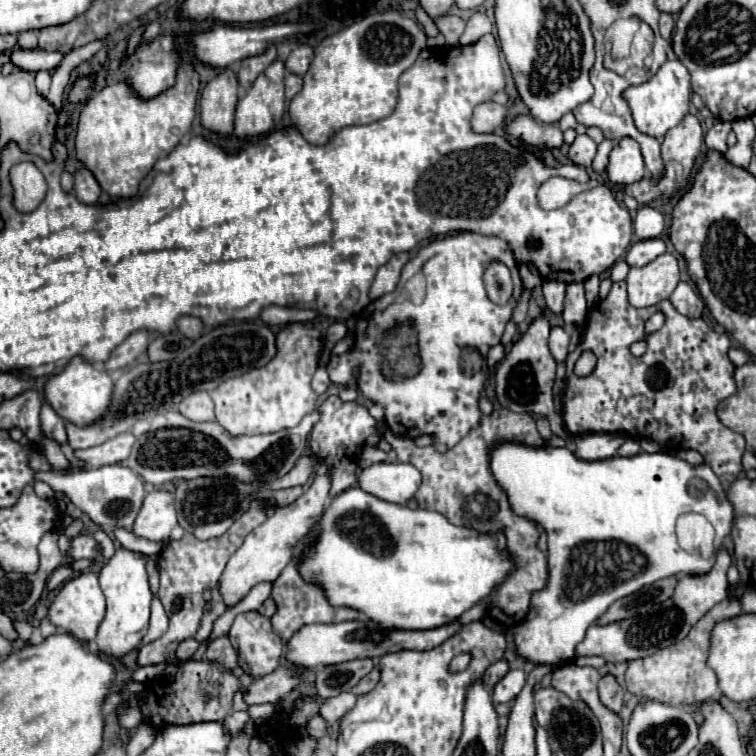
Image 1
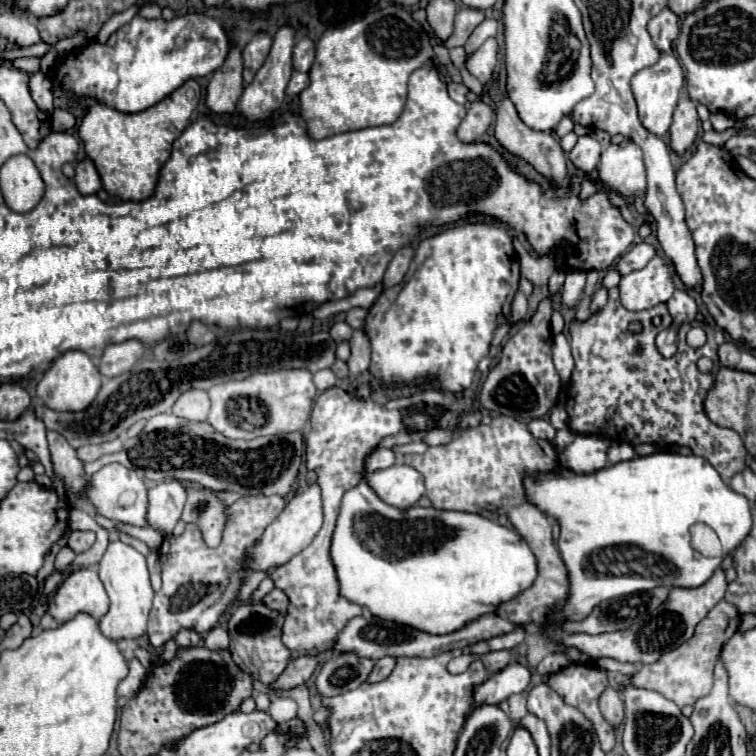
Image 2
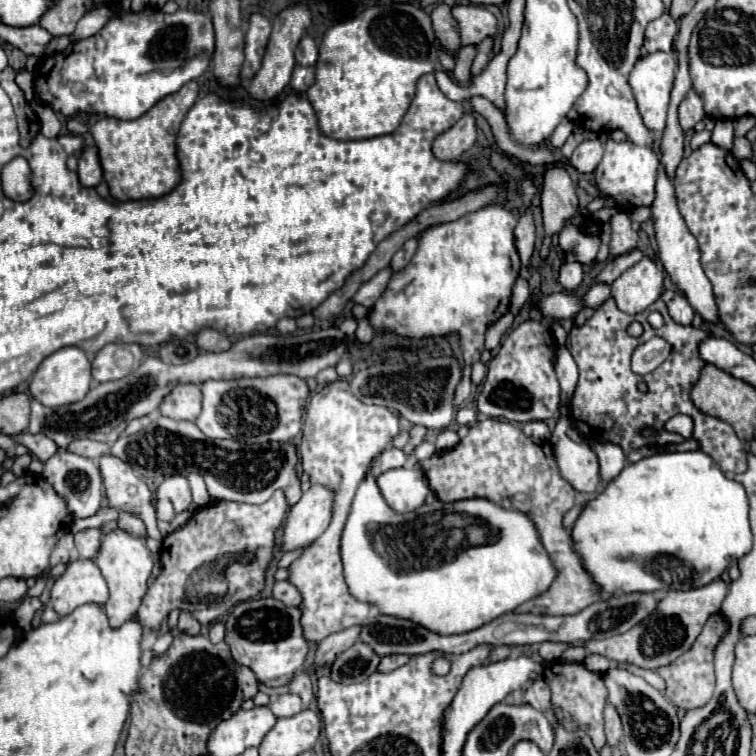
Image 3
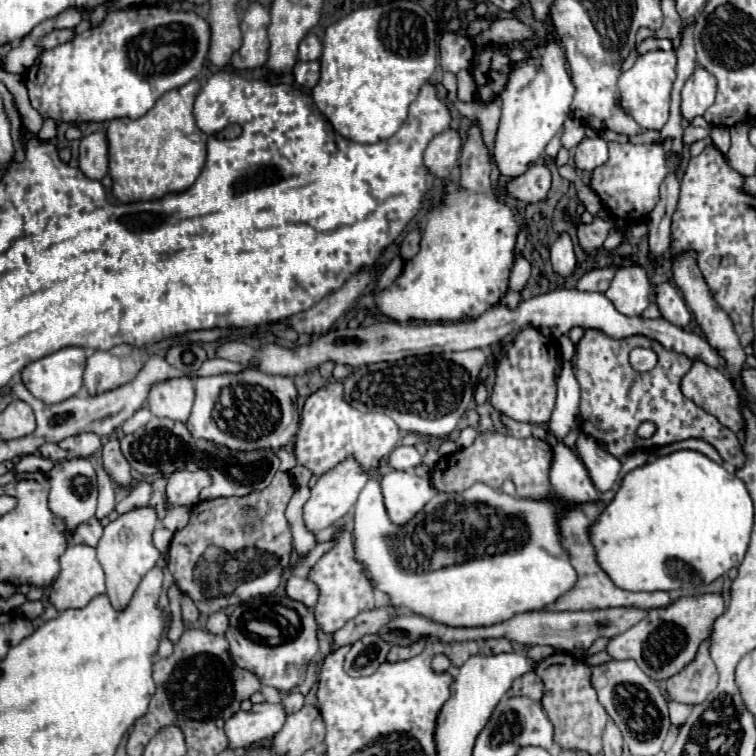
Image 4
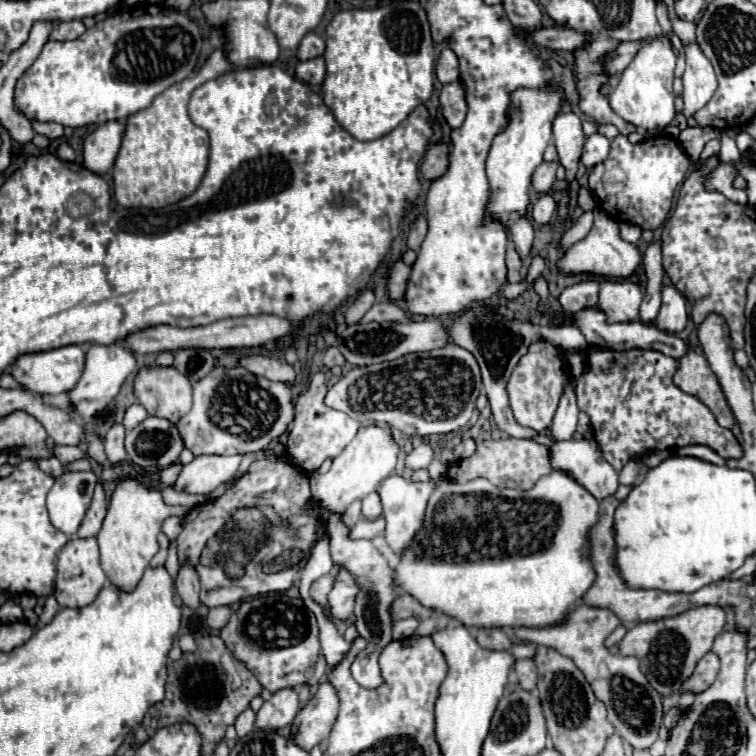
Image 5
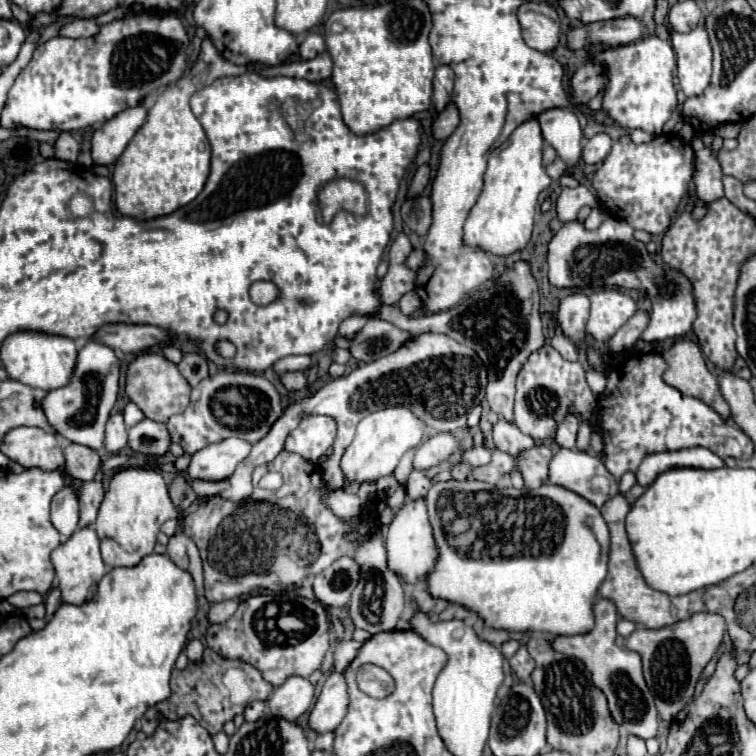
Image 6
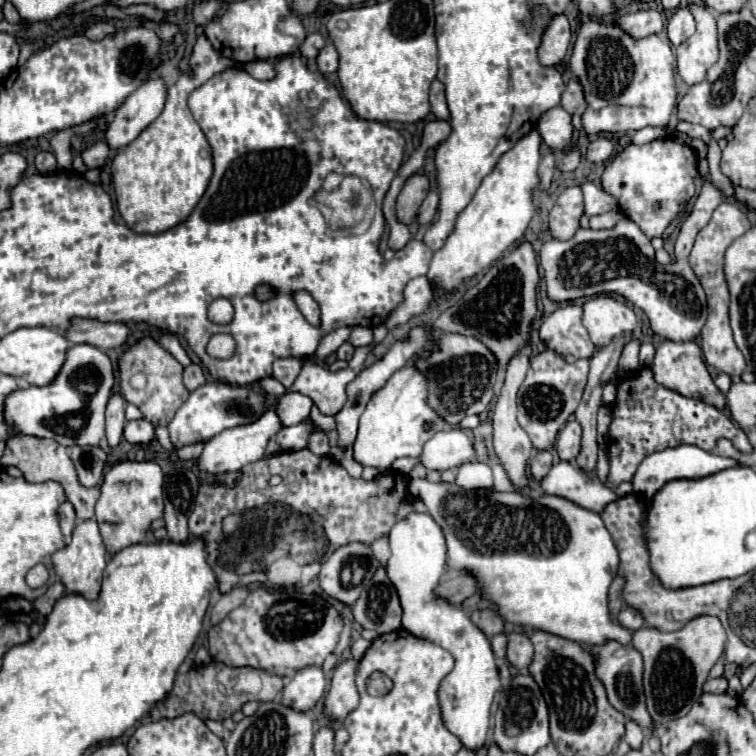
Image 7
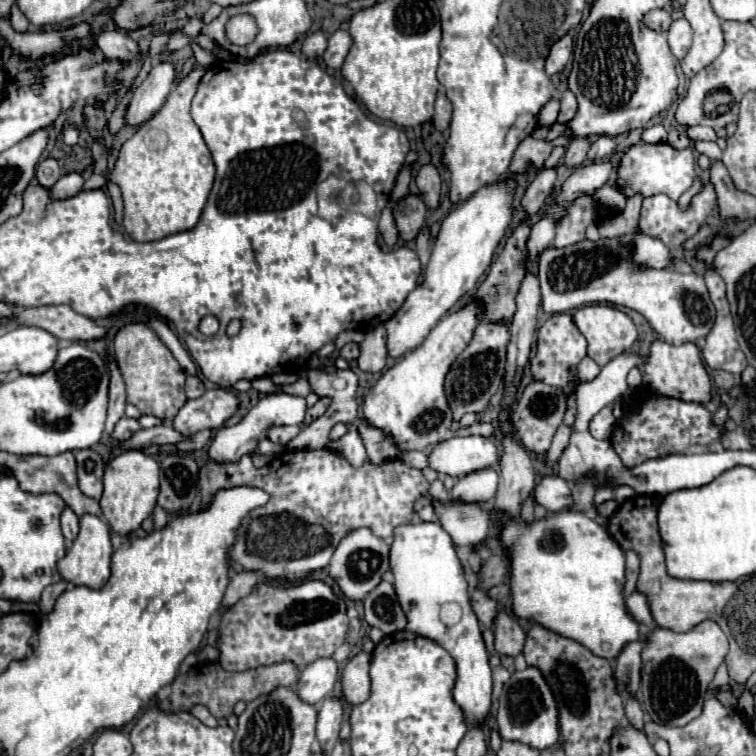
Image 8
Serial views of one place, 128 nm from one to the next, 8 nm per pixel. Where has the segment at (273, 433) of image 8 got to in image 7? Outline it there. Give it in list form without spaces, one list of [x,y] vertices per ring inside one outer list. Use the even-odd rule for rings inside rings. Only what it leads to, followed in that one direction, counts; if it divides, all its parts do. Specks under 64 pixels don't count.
[[[298,424],[298,426],[284,426],[274,436],[274,440],[282,446],[282,450],[302,450],[308,444],[310,424]]]

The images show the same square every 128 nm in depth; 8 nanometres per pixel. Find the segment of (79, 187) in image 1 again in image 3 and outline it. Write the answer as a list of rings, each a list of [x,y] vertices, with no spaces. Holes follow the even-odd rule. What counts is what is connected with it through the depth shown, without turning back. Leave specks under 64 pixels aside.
[[[96,146],[84,148],[82,156],[78,158],[78,178],[88,188],[100,184],[102,166],[100,166],[100,158],[98,158],[98,152],[96,152]]]

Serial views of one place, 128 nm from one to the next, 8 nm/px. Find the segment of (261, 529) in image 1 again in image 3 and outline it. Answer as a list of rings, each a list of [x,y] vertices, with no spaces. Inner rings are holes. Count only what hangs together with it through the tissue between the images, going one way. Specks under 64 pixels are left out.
[[[312,484],[296,506],[290,508],[284,534],[282,550],[296,550],[314,542],[332,520],[332,490],[322,484]]]

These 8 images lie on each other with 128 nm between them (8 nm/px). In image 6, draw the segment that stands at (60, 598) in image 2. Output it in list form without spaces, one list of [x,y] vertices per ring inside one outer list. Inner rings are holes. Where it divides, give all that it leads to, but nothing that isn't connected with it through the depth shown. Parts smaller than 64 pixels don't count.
[[[92,526],[88,528],[78,528],[68,542],[60,544],[52,552],[52,564],[56,570],[56,576],[60,580],[60,590],[62,590],[62,600],[68,604],[84,604],[94,598],[96,588],[100,578],[106,574],[106,564],[102,562],[100,556],[100,538]]]

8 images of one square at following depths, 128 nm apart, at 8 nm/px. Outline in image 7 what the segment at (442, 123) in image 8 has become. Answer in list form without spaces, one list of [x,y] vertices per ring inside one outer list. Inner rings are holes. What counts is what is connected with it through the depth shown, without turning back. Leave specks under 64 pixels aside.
[[[434,80],[432,88],[430,88],[430,106],[432,106],[432,114],[438,120],[448,120],[450,118],[448,102],[446,102],[446,96],[444,96],[444,86],[438,80]]]

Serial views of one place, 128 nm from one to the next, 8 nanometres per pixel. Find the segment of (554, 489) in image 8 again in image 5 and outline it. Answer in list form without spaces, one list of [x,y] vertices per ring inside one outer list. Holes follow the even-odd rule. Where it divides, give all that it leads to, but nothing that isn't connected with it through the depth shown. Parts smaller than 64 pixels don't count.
[[[566,440],[556,442],[550,448],[552,468],[568,472],[578,484],[584,484],[596,500],[604,500],[618,490],[618,474],[604,460],[596,442],[590,440]]]

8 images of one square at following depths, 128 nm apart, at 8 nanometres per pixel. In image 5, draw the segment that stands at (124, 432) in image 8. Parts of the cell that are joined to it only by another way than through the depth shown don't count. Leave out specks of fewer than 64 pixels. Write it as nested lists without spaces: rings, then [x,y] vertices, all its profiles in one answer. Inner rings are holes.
[[[148,416],[136,428],[126,432],[126,452],[142,468],[166,468],[174,464],[184,448],[176,426],[164,418]]]

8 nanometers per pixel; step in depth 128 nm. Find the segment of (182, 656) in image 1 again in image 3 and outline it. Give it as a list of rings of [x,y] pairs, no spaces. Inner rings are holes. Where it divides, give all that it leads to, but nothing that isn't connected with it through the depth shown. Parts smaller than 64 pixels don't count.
[[[182,610],[180,612],[180,620],[178,620],[178,630],[186,632],[186,634],[198,634],[202,630],[202,626],[188,610]]]

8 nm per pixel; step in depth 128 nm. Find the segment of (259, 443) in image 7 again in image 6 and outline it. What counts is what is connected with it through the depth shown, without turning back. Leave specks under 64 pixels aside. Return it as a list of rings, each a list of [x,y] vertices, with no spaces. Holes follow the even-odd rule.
[[[240,438],[220,440],[220,444],[208,444],[208,448],[202,448],[192,456],[186,472],[190,474],[190,478],[224,480],[248,456],[250,450],[252,444]]]

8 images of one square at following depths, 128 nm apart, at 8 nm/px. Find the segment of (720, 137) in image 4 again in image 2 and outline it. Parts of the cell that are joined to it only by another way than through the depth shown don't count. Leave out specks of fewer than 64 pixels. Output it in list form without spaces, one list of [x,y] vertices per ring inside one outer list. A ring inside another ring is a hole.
[[[714,112],[714,114],[710,114],[710,122],[712,122],[712,128],[714,128],[716,132],[724,132],[724,130],[728,130],[728,128],[734,126],[734,118],[730,118],[730,116],[724,114],[724,112]]]

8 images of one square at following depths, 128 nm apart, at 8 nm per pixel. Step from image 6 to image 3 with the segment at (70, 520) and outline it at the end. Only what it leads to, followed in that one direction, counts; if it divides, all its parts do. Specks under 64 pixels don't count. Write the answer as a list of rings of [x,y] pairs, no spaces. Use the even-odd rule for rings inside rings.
[[[60,448],[44,464],[42,476],[52,484],[56,494],[66,500],[68,510],[70,510],[72,516],[86,518],[86,516],[92,516],[100,508],[102,492],[104,492],[104,482],[102,482],[102,476],[100,476],[100,468],[90,458],[84,458],[84,456],[78,456],[78,454],[72,454],[72,452],[66,452],[66,450]]]

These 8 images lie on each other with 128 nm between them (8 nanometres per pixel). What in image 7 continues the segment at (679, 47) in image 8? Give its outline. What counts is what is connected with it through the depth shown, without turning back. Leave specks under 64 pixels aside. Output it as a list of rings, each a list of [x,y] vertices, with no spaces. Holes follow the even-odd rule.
[[[678,8],[672,18],[668,20],[668,38],[674,46],[680,46],[684,40],[688,40],[688,36],[692,36],[692,32],[696,32],[696,24],[692,14],[688,12],[688,8]]]

